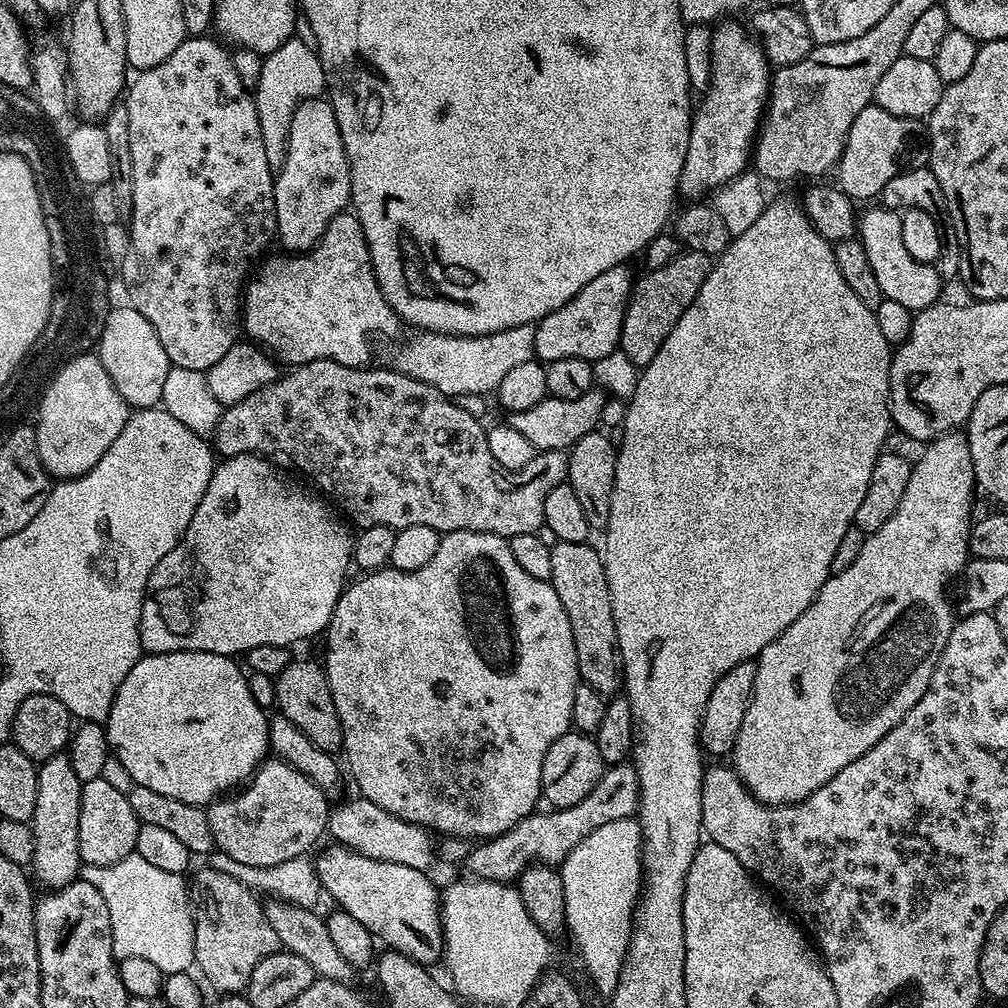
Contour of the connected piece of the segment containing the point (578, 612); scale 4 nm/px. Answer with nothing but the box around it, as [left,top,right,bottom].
[550,540,624,698]

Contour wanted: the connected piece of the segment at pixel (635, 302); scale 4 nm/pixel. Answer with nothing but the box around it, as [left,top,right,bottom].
[619,251,714,366]

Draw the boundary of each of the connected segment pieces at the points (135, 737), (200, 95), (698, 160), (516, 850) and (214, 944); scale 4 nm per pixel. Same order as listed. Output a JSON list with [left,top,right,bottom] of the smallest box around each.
[[106,652,270,806],[122,34,276,373],[678,22,770,198],[462,762,640,884],[190,866,282,994]]

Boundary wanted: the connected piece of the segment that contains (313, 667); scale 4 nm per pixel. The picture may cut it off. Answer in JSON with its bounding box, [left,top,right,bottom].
[275,658,344,754]

